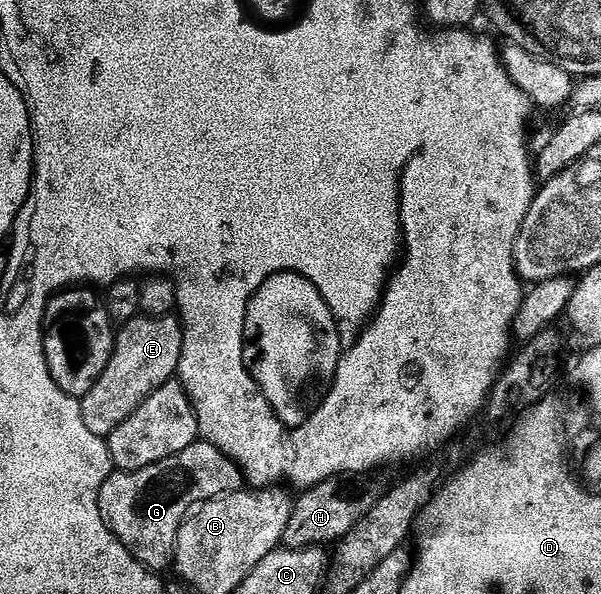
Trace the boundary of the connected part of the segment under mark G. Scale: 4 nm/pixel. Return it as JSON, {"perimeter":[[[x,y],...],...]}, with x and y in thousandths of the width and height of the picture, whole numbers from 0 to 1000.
{"perimeter":[[[331,741],[306,754],[306,761],[293,761],[293,768],[280,768],[280,774],[266,774],[238,791],[185,796],[183,806],[166,822],[163,854],[183,894],[215,923],[223,941],[258,963],[270,963],[275,953],[281,955],[288,948],[290,918],[311,864],[336,845],[369,838],[374,832],[404,823],[404,818],[406,796],[401,785],[349,744]]]}

